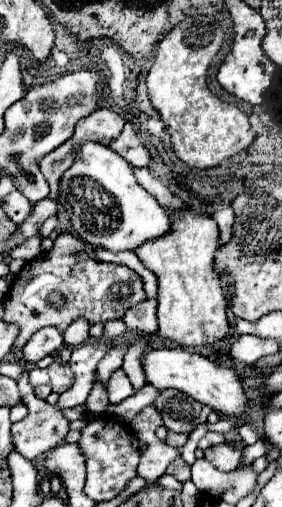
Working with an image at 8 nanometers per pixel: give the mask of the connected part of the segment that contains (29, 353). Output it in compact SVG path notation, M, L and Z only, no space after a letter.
M46 326L40 328L22 348L22 358L26 362L38 362L40 358L48 356L48 354L58 354L64 348L64 340L58 328L54 326Z

